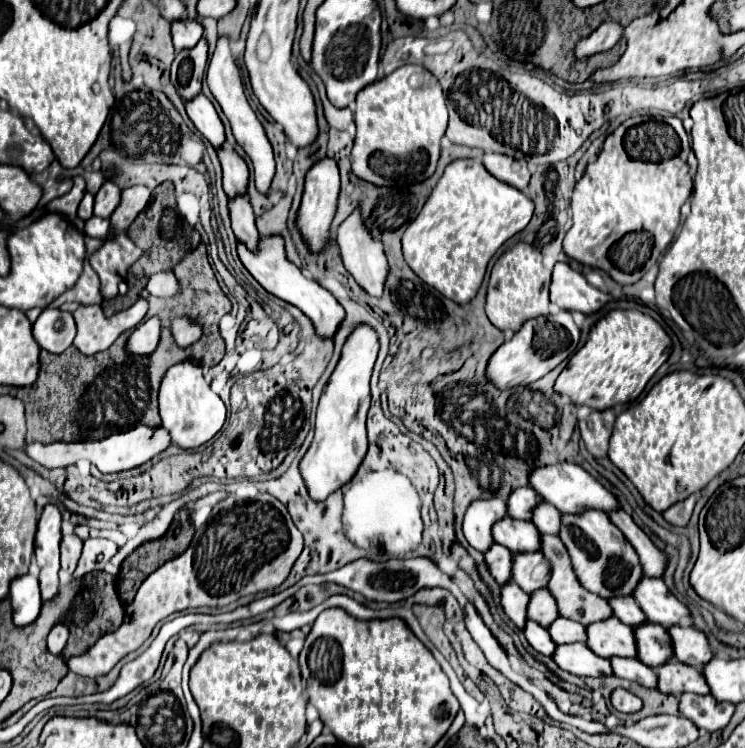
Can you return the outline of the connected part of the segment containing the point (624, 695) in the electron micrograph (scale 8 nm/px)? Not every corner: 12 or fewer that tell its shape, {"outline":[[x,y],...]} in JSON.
{"outline":[[624,688],[610,694],[618,712],[638,712],[642,700]]}

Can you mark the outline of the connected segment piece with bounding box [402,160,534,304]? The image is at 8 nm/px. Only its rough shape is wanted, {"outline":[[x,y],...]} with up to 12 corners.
{"outline":[[454,160],[402,236],[406,264],[470,302],[532,200]]}

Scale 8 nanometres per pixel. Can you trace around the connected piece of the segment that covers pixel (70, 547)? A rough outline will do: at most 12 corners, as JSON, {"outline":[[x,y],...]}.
{"outline":[[76,534],[62,538],[62,570],[72,574],[82,552]]}

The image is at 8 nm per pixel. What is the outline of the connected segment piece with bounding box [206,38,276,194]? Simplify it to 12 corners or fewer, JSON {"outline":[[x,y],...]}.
{"outline":[[228,38],[206,82],[266,194],[276,172],[272,146],[250,108]]}

